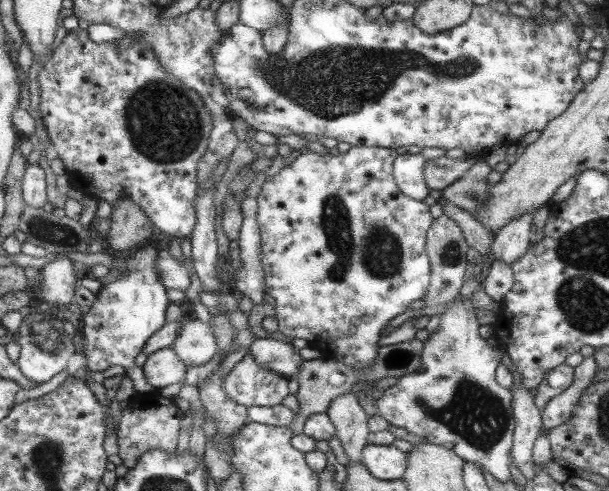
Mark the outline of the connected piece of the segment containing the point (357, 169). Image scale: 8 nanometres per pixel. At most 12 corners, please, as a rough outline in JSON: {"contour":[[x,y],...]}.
{"contour":[[394,149],[300,154],[255,198],[277,331],[362,370],[433,222]]}

